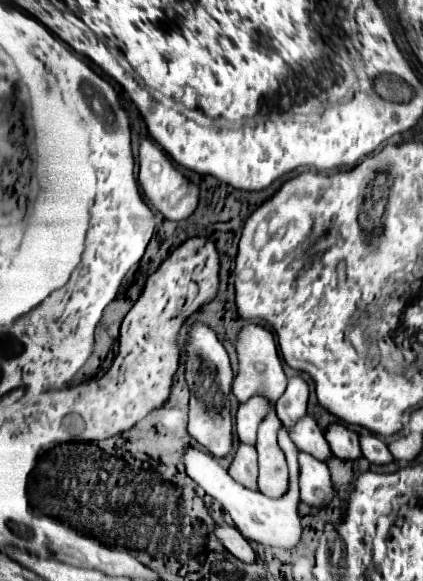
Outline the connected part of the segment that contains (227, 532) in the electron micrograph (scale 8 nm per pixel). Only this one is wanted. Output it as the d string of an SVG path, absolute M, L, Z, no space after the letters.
M214 524L214 536L222 542L222 546L234 554L238 560L242 562L254 562L254 550L250 548L248 540L234 528L228 524Z

